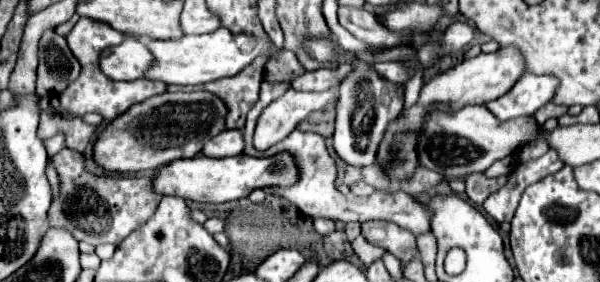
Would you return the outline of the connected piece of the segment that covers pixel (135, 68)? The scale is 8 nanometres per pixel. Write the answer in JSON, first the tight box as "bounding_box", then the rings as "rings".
{"bounding_box":[99,40,153,80],"rings":[[[125,40],[115,48],[107,48],[99,56],[101,72],[111,80],[137,80],[143,78],[153,56],[143,42]]]}

